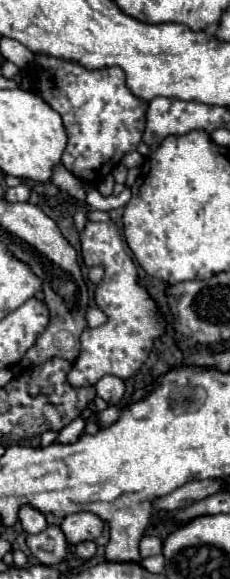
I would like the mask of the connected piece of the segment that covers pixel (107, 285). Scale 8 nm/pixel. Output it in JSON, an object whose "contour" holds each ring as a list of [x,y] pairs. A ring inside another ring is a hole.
{"contour":[[[87,222],[81,238],[81,252],[87,266],[103,264],[105,276],[95,290],[97,306],[107,312],[107,324],[99,328],[87,328],[81,336],[81,352],[67,376],[71,386],[95,384],[105,374],[113,374],[121,380],[129,378],[147,360],[153,340],[163,334],[163,320],[157,312],[155,302],[149,298],[147,290],[137,284],[137,270],[133,260],[123,248],[123,240],[115,222]]]}

